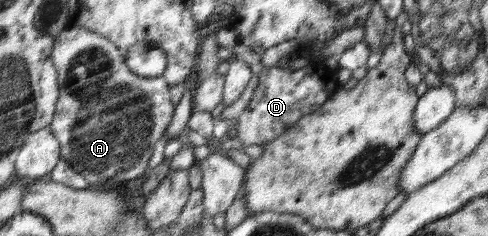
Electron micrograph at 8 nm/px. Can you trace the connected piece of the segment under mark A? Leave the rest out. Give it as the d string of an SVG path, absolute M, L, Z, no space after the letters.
M71 25L57 38L54 60L60 73L62 97L51 128L62 143L62 158L90 180L92 188L137 180L147 167L155 143L169 128L173 117L175 105L169 101L166 79L162 75L149 78L137 75L126 66L125 53L121 53L110 39L77 25Z

